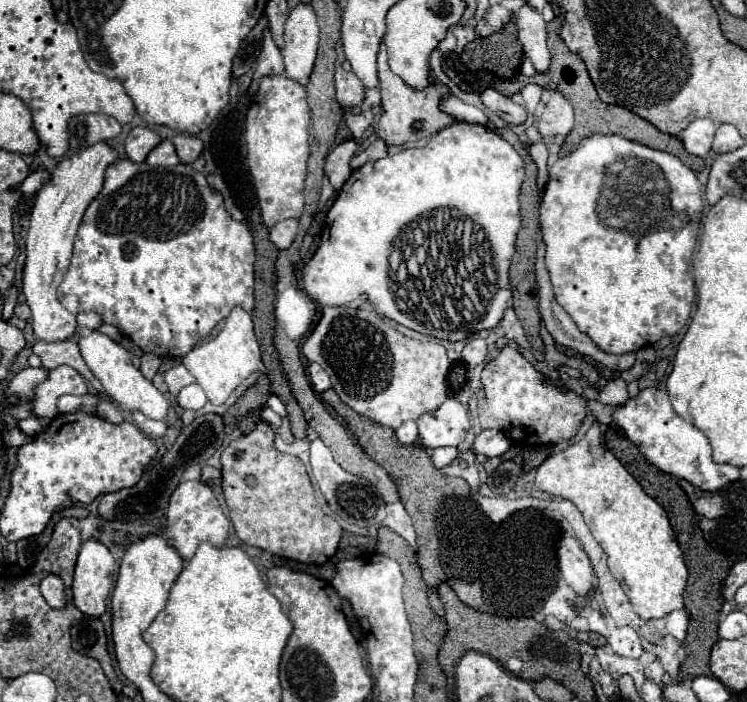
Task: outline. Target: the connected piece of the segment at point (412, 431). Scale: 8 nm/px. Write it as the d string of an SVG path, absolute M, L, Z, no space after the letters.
M404 422L400 428L396 428L394 430L396 432L396 436L398 436L398 440L400 440L400 444L412 444L414 440L416 440L416 422Z

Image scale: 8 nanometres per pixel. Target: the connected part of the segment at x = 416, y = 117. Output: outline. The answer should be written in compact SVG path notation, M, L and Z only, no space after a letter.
M384 44L380 46L380 52L378 52L378 80L380 80L380 92L382 92L382 116L378 122L378 138L382 138L386 142L386 146L402 146L402 144L412 142L412 140L428 138L428 136L436 134L438 130L442 130L454 122L452 116L442 114L438 110L438 100L446 98L450 94L450 90L436 80L434 80L434 86L420 90L420 92L408 88L388 68L388 56L386 56Z

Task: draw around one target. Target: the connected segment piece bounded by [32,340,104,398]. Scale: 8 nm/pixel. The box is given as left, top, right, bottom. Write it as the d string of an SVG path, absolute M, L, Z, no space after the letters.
M64 340L64 342L54 342L54 344L50 344L50 342L36 342L32 352L42 358L42 366L46 366L46 370L52 370L52 368L62 366L62 364L72 366L74 370L78 370L94 386L98 398L104 398L104 396L100 396L104 392L102 386L100 386L100 380L92 374L92 370L82 360L80 350L78 350L74 340Z

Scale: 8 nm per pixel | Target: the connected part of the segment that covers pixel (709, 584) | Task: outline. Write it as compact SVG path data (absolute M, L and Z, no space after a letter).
M612 426L606 432L606 446L628 468L628 472L640 482L640 486L646 490L646 494L652 496L656 502L660 502L664 506L664 510L670 516L670 524L676 532L676 540L678 540L682 552L684 552L684 560L686 560L686 566L688 566L688 586L684 590L684 606L686 606L686 612L690 616L690 626L688 626L688 636L684 640L686 660L684 660L684 666L680 666L680 678L682 680L694 680L698 676L712 676L708 660L710 660L712 646L718 642L718 616L720 616L718 612L722 610L722 604L724 604L722 586L724 586L724 580L728 576L730 566L728 566L728 562L722 554L714 552L706 544L702 530L698 526L700 516L694 512L692 504L688 502L684 490L680 488L680 484L674 476L658 470L654 464L644 460L640 450L616 426Z

